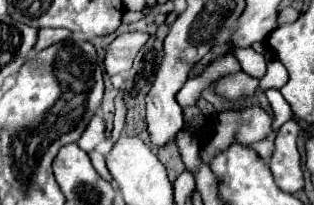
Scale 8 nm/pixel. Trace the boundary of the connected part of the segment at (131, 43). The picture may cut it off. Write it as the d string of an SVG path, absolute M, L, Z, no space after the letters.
M124 33L118 35L106 49L104 67L106 73L112 77L116 73L126 73L132 67L132 61L140 47L148 41L146 33Z

